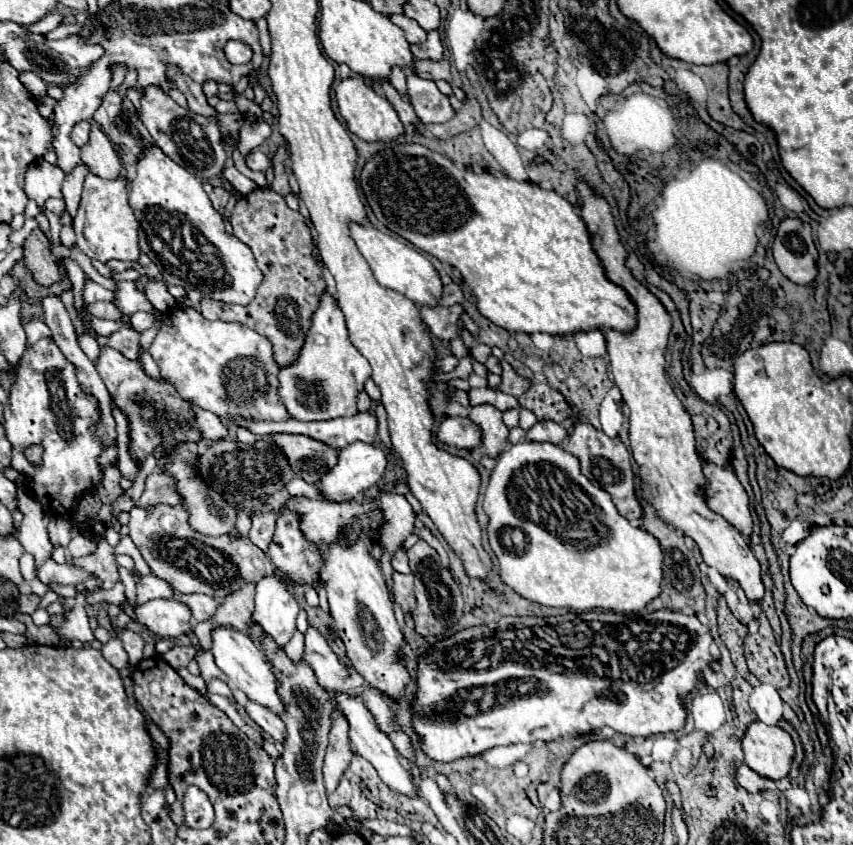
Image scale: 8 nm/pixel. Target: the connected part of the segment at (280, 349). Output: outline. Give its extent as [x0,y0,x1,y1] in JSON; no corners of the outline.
[200,188,326,366]

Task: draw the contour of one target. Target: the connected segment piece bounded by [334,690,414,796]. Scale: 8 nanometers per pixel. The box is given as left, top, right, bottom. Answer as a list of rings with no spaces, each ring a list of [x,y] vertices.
[[[340,690],[340,692],[334,692],[334,694],[336,694],[336,706],[340,706],[340,712],[344,714],[344,718],[346,718],[346,722],[348,722],[348,738],[350,738],[352,750],[354,750],[356,754],[364,756],[364,758],[378,770],[378,776],[380,776],[394,792],[414,796],[412,778],[410,778],[408,772],[400,766],[400,762],[398,762],[398,758],[396,758],[396,748],[392,746],[390,738],[376,726],[376,722],[372,722],[372,714],[368,714],[368,708],[364,706],[364,702],[360,702],[360,698],[352,698],[352,694],[344,694],[342,690]]]

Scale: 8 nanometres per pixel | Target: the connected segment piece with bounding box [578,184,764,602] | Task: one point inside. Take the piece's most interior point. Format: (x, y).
(661, 436)

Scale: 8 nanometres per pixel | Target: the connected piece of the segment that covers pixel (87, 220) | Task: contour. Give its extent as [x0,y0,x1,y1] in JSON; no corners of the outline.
[74,174,140,264]

